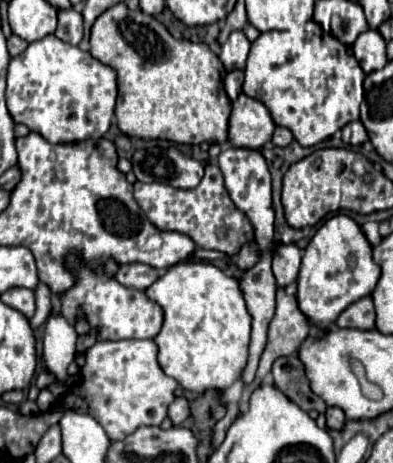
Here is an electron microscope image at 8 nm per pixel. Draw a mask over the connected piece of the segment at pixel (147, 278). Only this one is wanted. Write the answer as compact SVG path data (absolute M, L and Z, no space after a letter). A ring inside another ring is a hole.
M122 264L116 278L126 286L130 286L130 278L138 278L138 286L142 284L142 288L144 288L144 286L152 286L164 272L166 270L158 272L156 268L146 266L146 264Z

